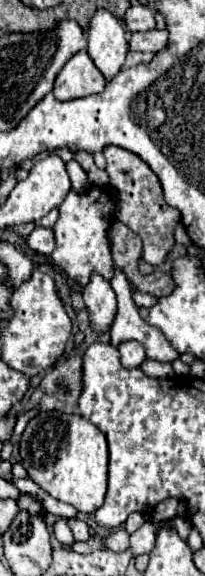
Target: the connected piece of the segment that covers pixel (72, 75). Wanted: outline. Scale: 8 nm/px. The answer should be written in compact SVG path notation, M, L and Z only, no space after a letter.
M78 51L60 71L54 83L54 97L60 101L70 101L78 97L88 97L104 91L106 79L94 65L86 51Z

